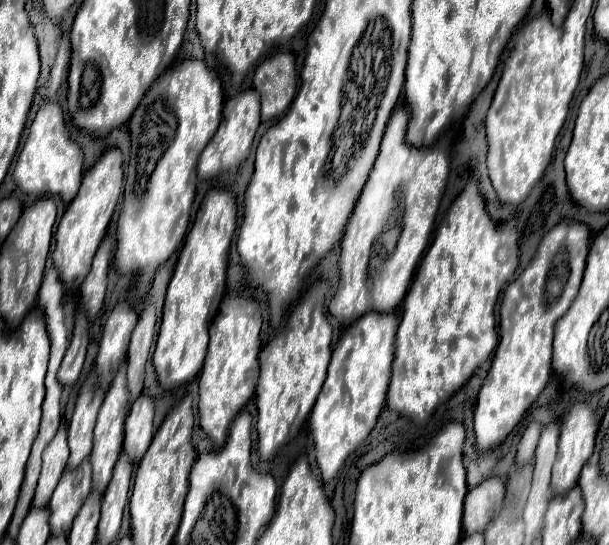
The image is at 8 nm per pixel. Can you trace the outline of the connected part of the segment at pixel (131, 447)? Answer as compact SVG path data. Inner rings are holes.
M145 391L131 405L129 417L125 421L125 443L123 443L123 449L131 461L139 461L153 439L153 411L155 405Z

